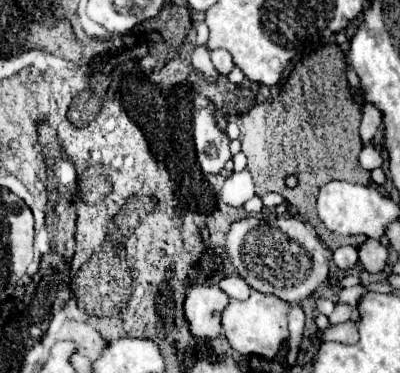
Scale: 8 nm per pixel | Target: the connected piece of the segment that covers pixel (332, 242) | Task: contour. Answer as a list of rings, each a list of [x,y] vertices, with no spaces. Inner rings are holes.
[[[326,45],[292,69],[278,99],[258,103],[244,115],[228,117],[228,121],[236,121],[240,127],[242,153],[248,157],[246,169],[252,173],[256,195],[264,197],[270,191],[280,193],[304,219],[312,223],[318,237],[332,251],[342,245],[360,247],[366,237],[342,237],[324,229],[324,223],[316,215],[316,197],[320,187],[332,179],[344,179],[360,185],[372,183],[370,171],[362,169],[358,163],[358,153],[362,149],[358,133],[362,109],[350,95],[346,69],[348,63],[342,49],[338,45]],[[288,175],[298,179],[294,189],[284,183]]]

